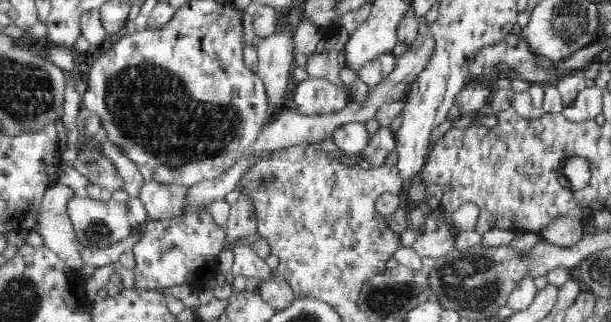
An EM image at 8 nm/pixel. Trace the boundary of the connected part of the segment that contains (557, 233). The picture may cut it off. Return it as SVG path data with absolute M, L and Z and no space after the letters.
M560 217L559 219L553 219L551 225L540 233L551 245L569 248L583 239L583 225L584 220L580 217Z

